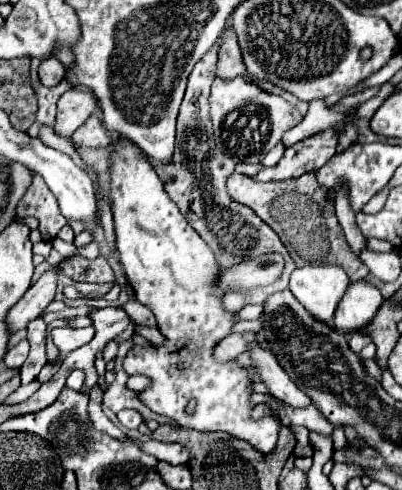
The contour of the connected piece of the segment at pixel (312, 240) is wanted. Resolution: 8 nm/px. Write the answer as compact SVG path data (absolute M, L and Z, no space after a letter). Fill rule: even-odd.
M233 173L227 179L227 191L231 199L251 207L267 225L271 225L271 229L275 229L275 233L279 233L281 241L289 249L297 267L309 263L339 265L345 269L351 281L361 281L367 277L369 269L349 249L343 237L343 229L335 217L335 209L327 201L327 191L317 185L313 173L301 175L299 179L279 181L279 183L263 183L263 181L255 181L255 177ZM317 189L319 189L319 203L317 203Z

